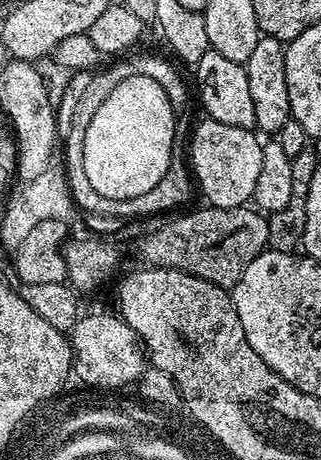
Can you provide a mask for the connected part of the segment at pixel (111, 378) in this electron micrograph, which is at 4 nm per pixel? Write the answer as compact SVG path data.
M81 314L70 333L72 370L88 389L118 389L137 382L146 370L146 352L134 329L119 314Z

